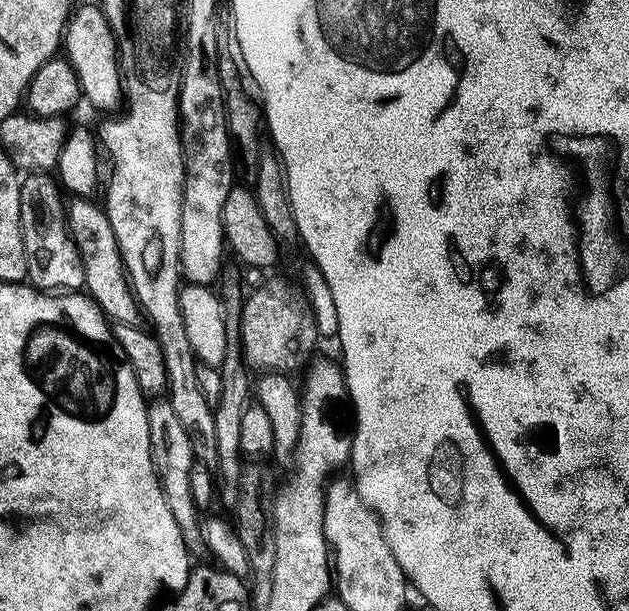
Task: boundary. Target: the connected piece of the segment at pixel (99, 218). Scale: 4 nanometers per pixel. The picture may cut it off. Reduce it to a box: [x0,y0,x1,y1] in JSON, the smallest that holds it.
[66,197,142,325]

